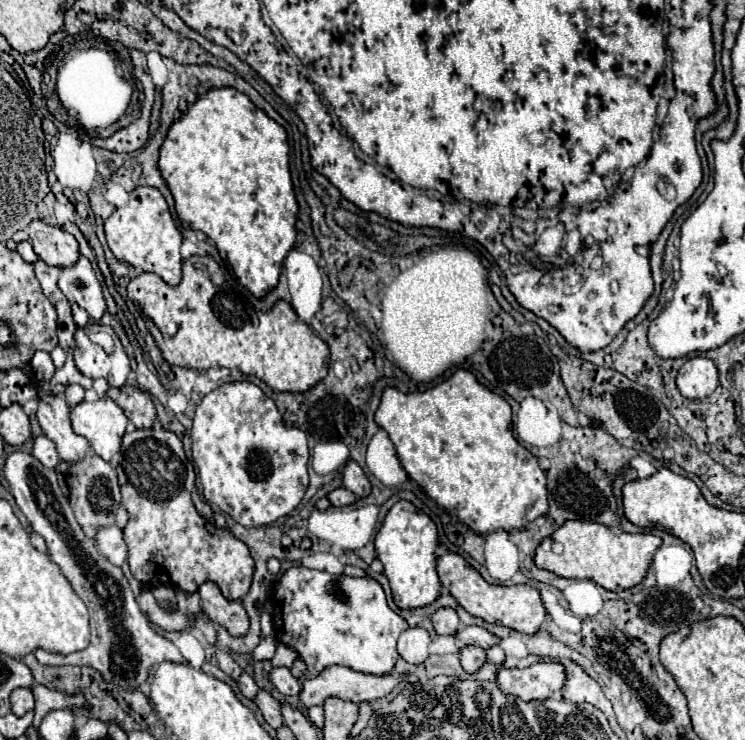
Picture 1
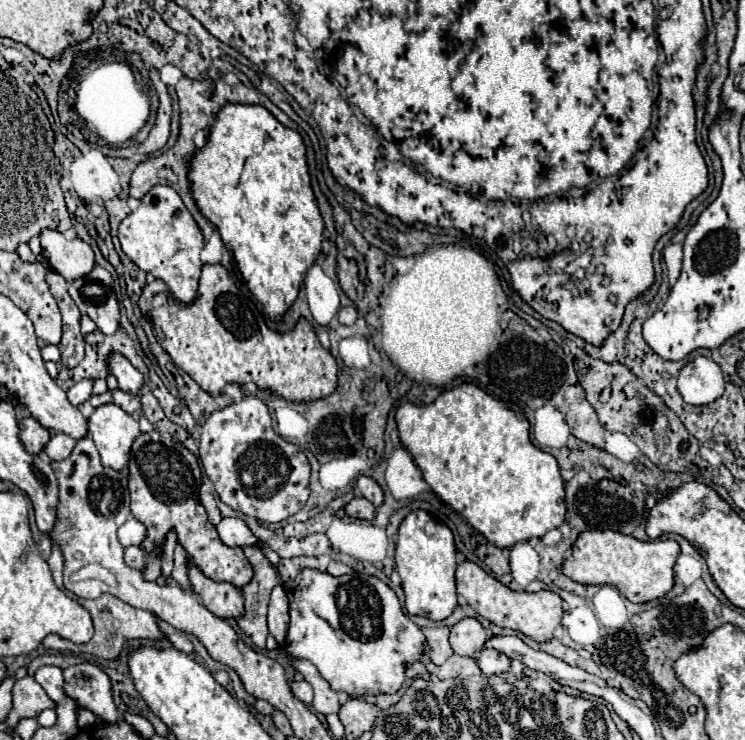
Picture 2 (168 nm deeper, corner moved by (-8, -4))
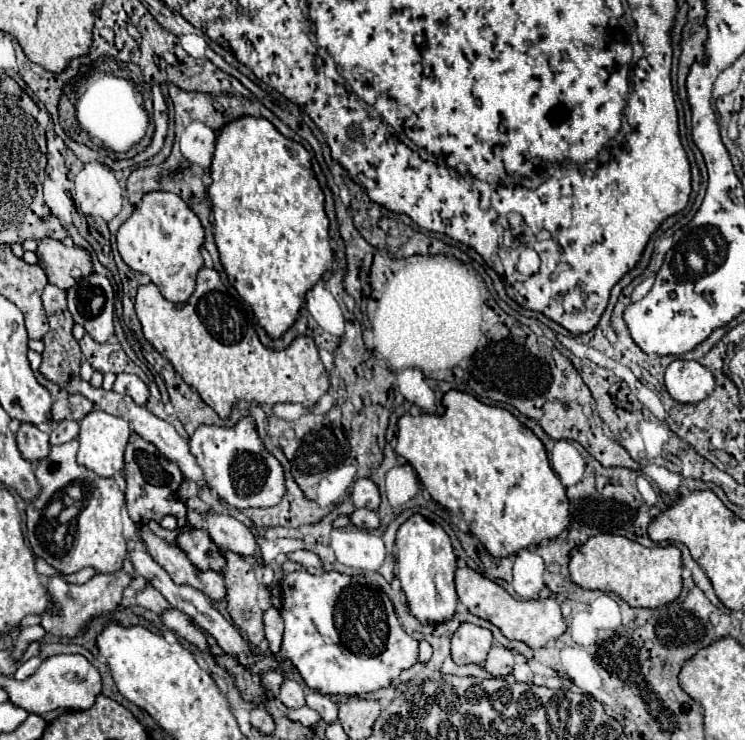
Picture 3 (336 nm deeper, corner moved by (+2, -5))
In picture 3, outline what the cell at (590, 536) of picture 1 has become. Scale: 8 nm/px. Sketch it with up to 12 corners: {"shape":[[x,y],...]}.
{"shape":[[600,533],[570,551],[570,581],[660,607],[682,591],[674,545]]}

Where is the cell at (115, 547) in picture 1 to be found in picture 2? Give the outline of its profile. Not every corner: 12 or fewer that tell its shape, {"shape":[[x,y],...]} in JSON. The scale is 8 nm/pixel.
{"shape":[[138,546],[124,550],[124,560],[132,568],[146,568],[146,552]]}

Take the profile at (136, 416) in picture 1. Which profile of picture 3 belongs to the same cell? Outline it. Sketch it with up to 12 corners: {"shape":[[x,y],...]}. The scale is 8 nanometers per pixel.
{"shape":[[84,395],[54,403],[52,421],[80,421],[94,407]]}

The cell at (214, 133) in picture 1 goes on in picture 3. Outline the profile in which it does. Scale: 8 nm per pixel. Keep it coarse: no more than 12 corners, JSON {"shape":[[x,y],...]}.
{"shape":[[264,117],[216,135],[230,283],[278,339],[334,257],[310,153]]}

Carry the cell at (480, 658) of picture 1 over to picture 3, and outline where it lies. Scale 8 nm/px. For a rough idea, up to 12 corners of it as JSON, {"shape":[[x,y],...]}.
{"shape":[[492,647],[482,667],[494,677],[512,673],[514,657],[506,647]]}

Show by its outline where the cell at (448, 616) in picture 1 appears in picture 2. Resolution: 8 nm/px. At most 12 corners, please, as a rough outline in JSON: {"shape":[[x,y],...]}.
{"shape":[[476,618],[450,628],[450,646],[472,658],[492,634]]}

